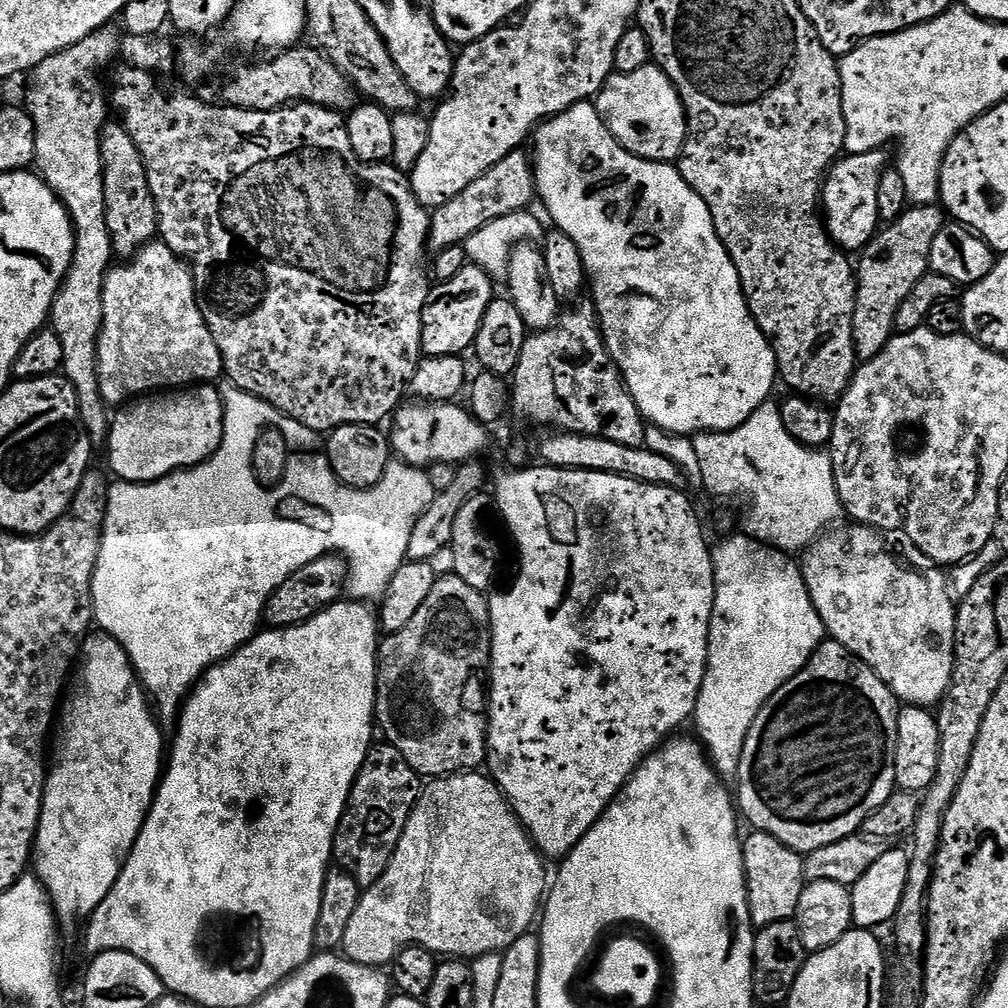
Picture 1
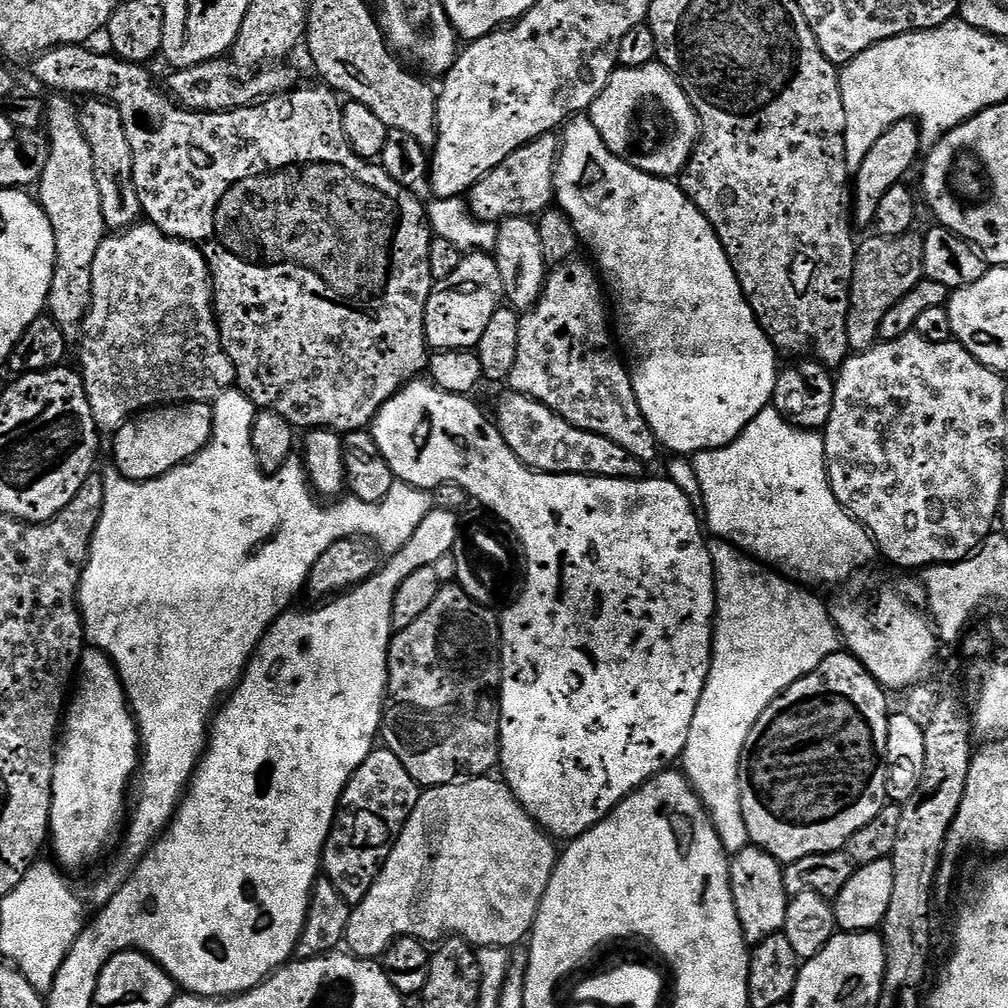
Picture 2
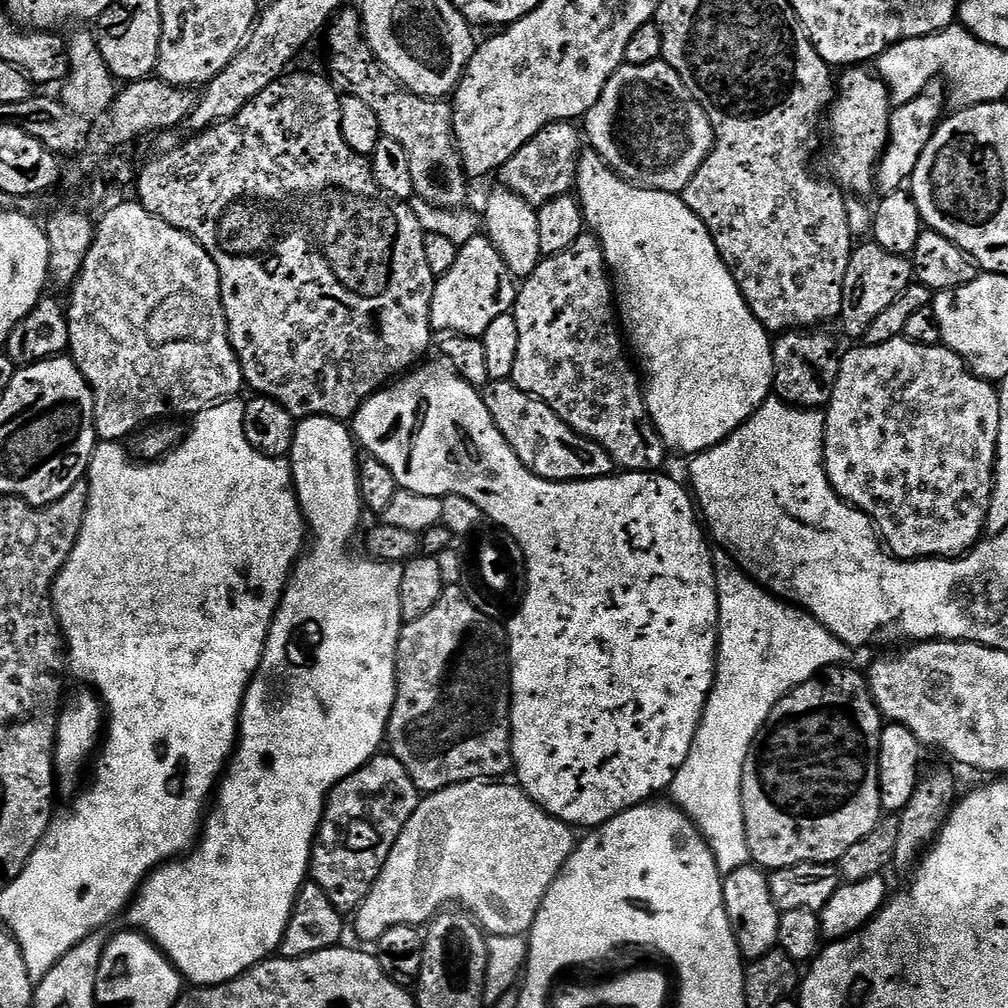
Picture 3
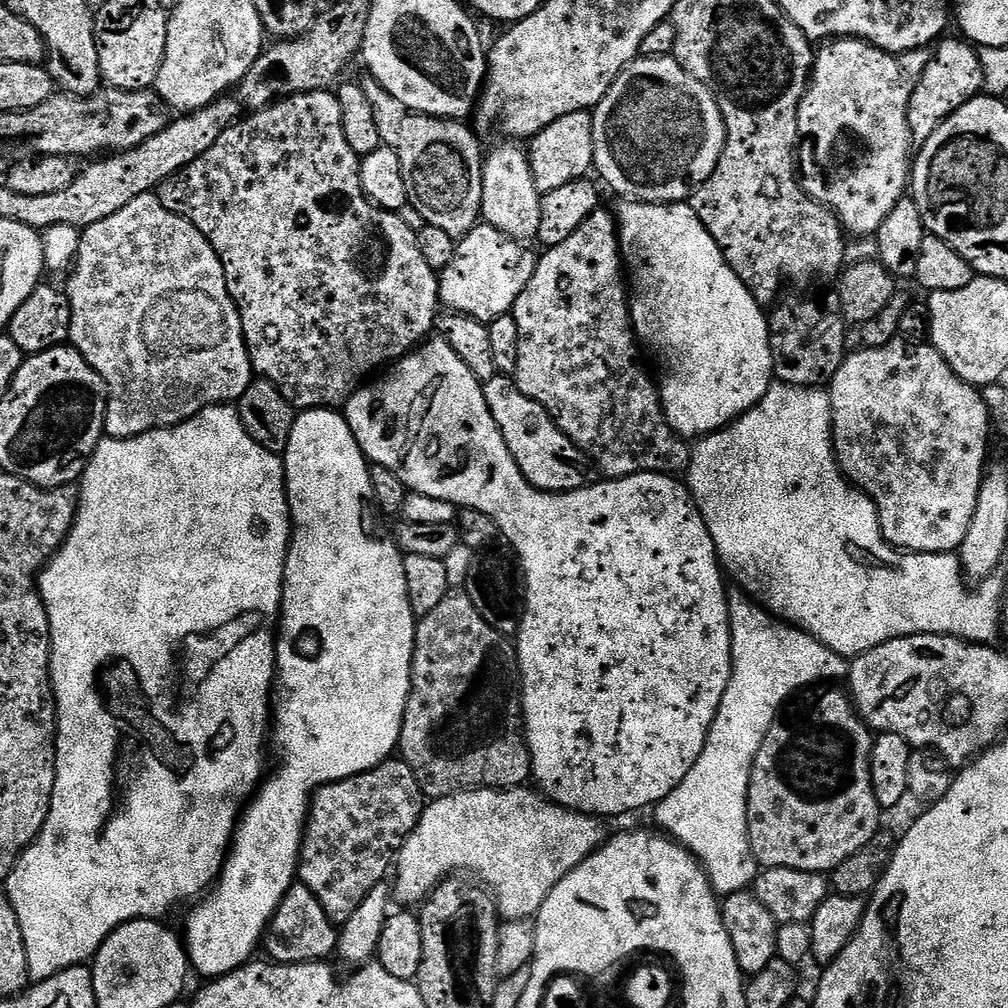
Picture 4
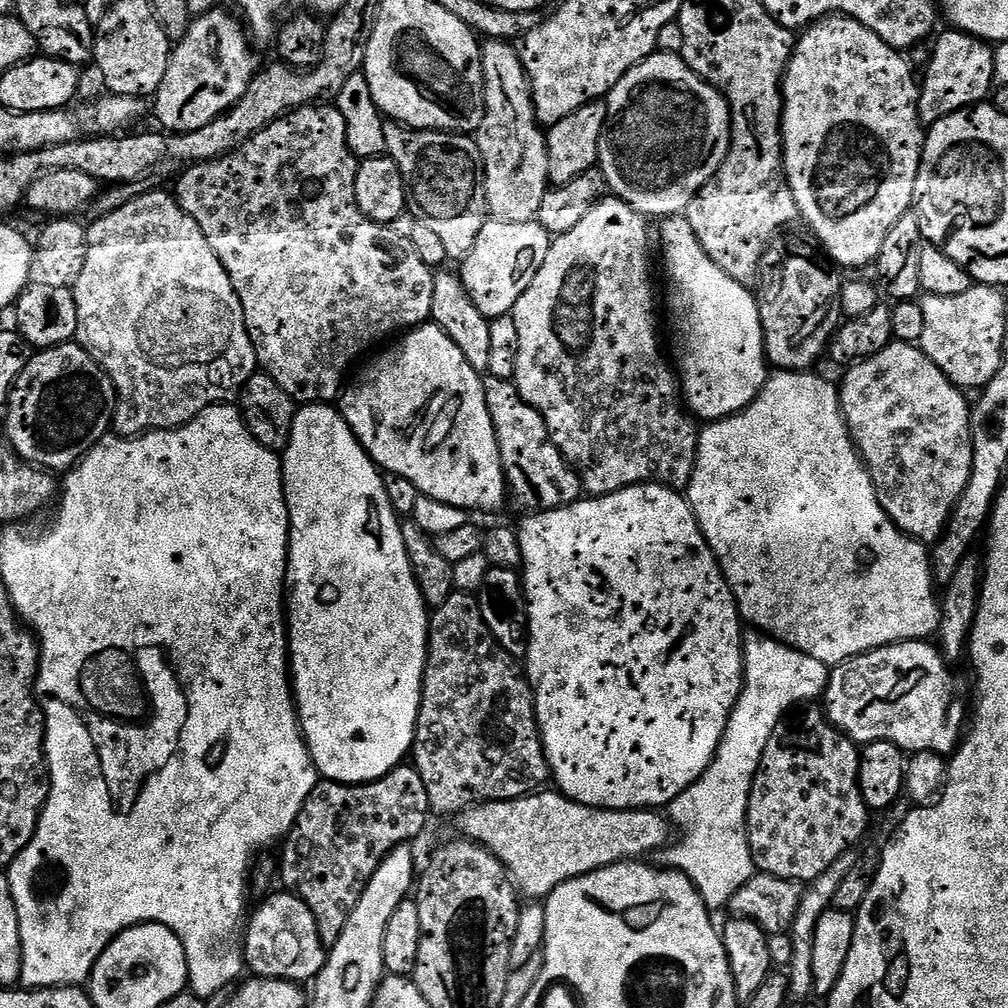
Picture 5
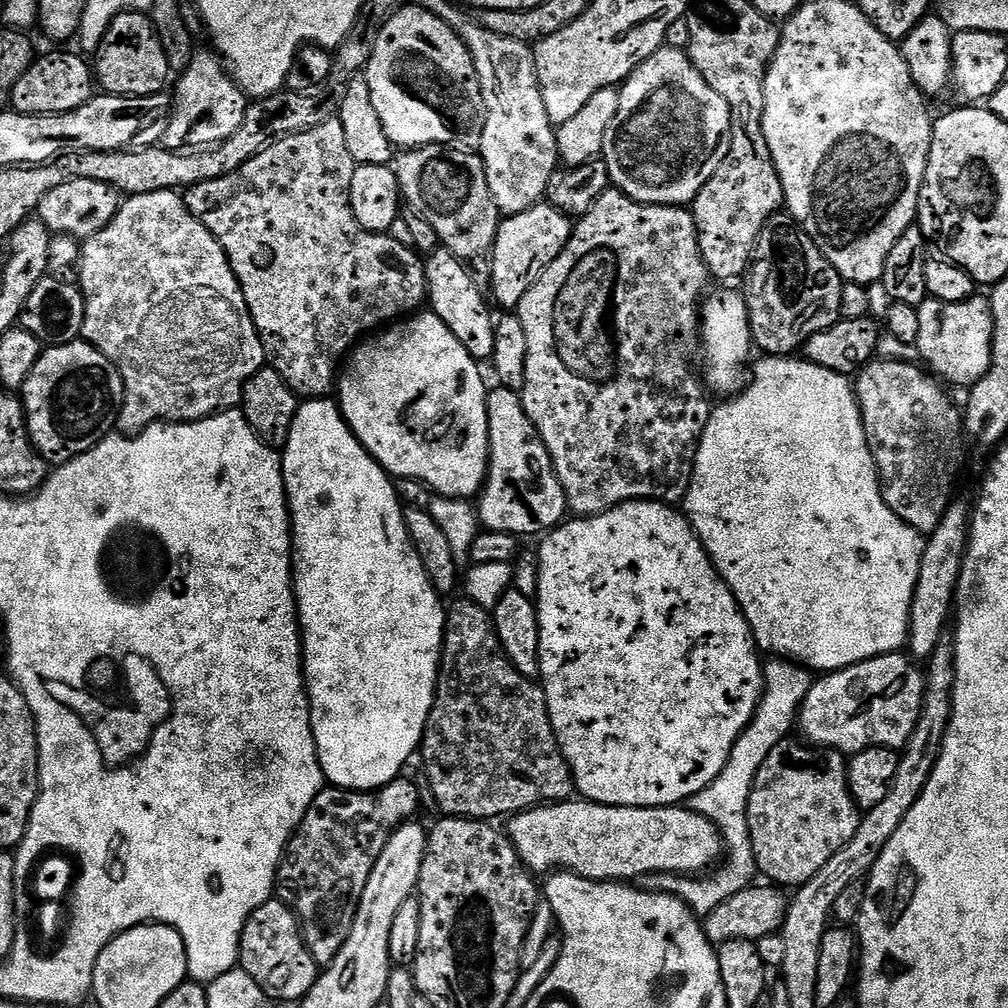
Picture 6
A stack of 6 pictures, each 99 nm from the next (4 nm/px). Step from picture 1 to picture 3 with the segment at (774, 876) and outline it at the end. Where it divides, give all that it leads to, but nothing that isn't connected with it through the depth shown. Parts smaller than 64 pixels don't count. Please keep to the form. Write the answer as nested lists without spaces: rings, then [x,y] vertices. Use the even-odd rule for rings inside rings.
[[[749,862],[723,877],[724,905],[730,918],[730,926],[736,935],[738,950],[745,961],[762,958],[779,945],[778,926],[782,915],[770,892],[769,873]]]

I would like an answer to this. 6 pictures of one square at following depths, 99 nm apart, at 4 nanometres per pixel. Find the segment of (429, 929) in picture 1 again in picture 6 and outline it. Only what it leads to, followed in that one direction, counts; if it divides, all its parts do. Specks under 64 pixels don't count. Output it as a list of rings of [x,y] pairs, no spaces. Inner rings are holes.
[[[573,798],[527,808],[507,824],[508,839],[533,874],[567,870],[587,880],[632,882],[635,876],[647,878],[654,872],[704,874],[722,856],[719,830],[688,806],[627,808]]]

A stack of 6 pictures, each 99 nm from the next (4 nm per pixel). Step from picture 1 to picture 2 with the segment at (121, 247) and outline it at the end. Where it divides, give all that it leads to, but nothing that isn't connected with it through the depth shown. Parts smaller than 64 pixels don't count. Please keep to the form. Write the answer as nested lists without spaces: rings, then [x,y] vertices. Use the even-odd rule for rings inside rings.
[[[88,98],[79,105],[82,134],[90,142],[90,154],[94,154],[94,178],[98,178],[98,194],[102,194],[102,218],[108,230],[123,230],[142,220],[138,186],[134,178],[134,154],[130,150],[130,138],[126,138],[126,126],[122,114],[113,104],[99,98]]]

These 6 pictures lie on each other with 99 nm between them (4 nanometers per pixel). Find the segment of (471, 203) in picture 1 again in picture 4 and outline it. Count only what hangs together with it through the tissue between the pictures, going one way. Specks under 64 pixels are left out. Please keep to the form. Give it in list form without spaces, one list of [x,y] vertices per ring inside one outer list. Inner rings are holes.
[[[575,112],[558,118],[558,122],[550,122],[546,130],[531,137],[527,145],[530,170],[534,174],[534,186],[541,194],[550,190],[558,190],[558,186],[566,186],[566,182],[583,180],[593,171],[594,134],[592,133],[592,112]]]

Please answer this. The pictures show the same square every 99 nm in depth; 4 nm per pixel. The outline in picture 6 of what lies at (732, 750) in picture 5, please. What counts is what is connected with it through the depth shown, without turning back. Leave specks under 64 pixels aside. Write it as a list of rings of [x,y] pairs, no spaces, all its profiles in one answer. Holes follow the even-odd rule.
[[[783,658],[769,660],[772,661],[764,664],[764,696],[752,715],[752,721],[746,726],[738,742],[734,742],[734,750],[718,778],[714,778],[711,786],[693,796],[690,801],[692,811],[705,816],[719,830],[720,839],[726,849],[724,868],[717,867],[707,878],[689,878],[675,872],[654,872],[646,880],[647,891],[668,892],[671,896],[678,897],[698,918],[708,916],[718,906],[722,906],[726,898],[734,898],[734,894],[755,881],[752,879],[757,879],[758,869],[748,825],[750,790],[754,786],[758,770],[762,770],[762,762],[766,762],[766,754],[770,754],[770,750],[774,750],[778,742],[789,739],[791,732],[788,731],[791,728],[793,731],[802,702],[814,683],[813,673],[809,669]]]

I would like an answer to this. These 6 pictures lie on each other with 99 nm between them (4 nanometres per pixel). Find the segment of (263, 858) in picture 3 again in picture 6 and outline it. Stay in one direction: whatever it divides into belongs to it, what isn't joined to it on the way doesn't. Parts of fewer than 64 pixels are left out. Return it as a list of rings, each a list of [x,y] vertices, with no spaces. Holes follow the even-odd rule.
[[[308,398],[297,407],[296,417],[290,426],[290,438],[286,442],[286,446],[282,449],[282,467],[284,470],[284,493],[288,495],[288,510],[290,513],[290,523],[292,526],[292,574],[294,577],[294,591],[296,594],[296,610],[300,621],[300,639],[302,641],[302,663],[304,665],[304,683],[308,690],[308,705],[312,711],[312,733],[314,734],[314,742],[316,743],[316,753],[320,759],[320,765],[324,771],[324,779],[332,786],[355,786],[361,792],[371,792],[374,788],[381,788],[384,784],[389,784],[391,780],[397,779],[401,775],[400,772],[404,768],[404,763],[419,749],[421,740],[424,739],[424,727],[428,721],[428,715],[432,709],[432,703],[436,697],[436,682],[440,675],[440,648],[444,645],[444,618],[446,615],[445,605],[440,605],[442,600],[441,593],[432,589],[430,578],[426,574],[426,570],[422,566],[422,558],[418,558],[418,554],[414,550],[414,546],[408,537],[406,530],[406,522],[404,521],[404,508],[400,503],[400,498],[396,494],[396,485],[390,479],[389,473],[381,468],[379,462],[374,459],[368,451],[360,445],[360,441],[352,433],[352,429],[348,427],[344,416],[340,413],[339,407],[335,403],[331,404],[328,398]]]

